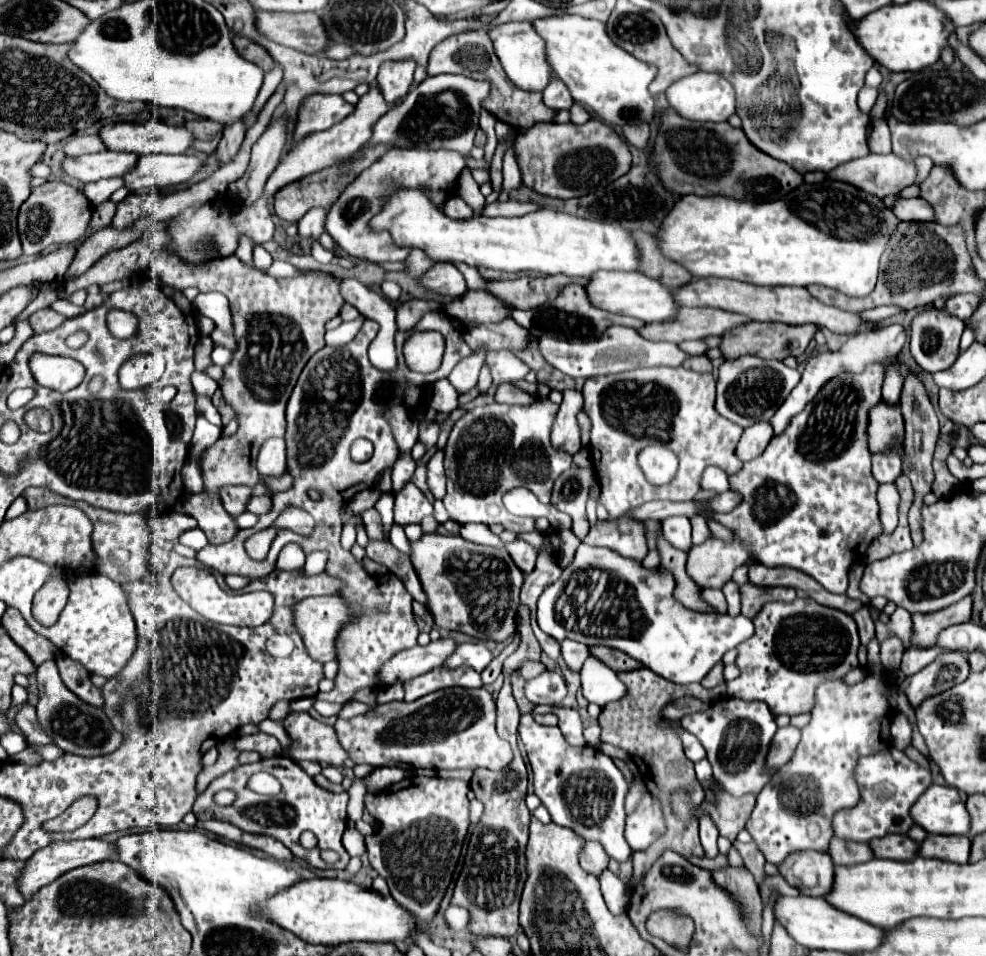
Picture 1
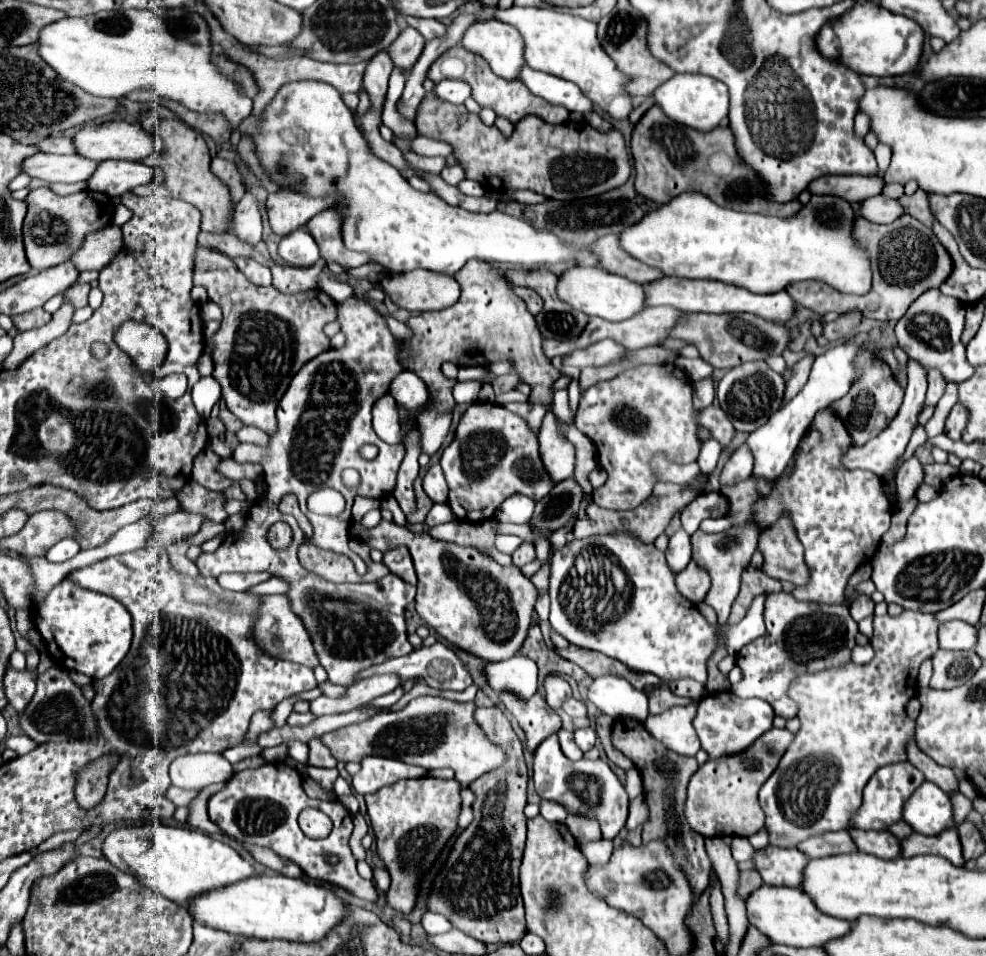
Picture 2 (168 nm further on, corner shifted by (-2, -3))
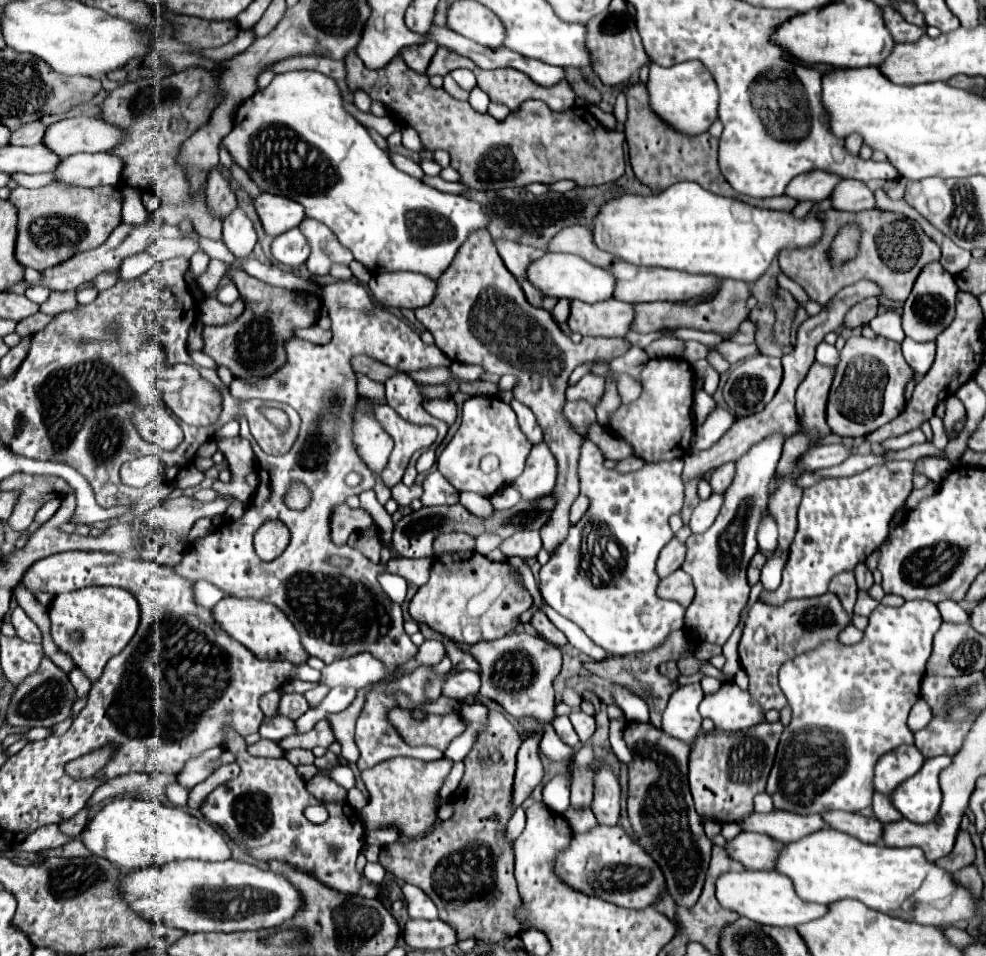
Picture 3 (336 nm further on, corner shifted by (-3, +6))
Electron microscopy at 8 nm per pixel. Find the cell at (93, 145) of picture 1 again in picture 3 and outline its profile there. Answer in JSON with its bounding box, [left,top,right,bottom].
[10,122,46,146]

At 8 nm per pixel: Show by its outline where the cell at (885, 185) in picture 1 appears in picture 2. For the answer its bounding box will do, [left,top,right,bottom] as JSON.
[809,175,885,205]

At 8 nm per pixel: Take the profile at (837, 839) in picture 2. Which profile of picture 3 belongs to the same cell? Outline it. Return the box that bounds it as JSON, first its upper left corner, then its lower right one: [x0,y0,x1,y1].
[738,808,828,844]

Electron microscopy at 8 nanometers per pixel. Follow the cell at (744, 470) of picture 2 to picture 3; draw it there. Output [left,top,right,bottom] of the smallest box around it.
[710,464,734,494]

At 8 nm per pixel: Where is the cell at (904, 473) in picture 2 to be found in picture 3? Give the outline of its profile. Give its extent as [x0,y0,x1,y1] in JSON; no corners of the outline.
[914,458,950,484]

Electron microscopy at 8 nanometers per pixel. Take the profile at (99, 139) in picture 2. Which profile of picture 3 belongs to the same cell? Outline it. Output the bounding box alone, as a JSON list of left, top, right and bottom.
[42,118,122,158]

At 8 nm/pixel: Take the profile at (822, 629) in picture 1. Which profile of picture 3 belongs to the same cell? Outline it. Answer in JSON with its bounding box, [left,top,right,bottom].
[738,592,850,712]

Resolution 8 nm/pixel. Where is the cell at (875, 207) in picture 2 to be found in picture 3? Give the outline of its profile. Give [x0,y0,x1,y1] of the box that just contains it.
[830,180,874,212]

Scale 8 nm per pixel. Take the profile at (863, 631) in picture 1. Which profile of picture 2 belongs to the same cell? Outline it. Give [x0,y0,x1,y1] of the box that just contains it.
[849,595,875,621]

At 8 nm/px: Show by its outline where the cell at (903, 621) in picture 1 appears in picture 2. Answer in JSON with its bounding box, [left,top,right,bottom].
[759,611,937,847]

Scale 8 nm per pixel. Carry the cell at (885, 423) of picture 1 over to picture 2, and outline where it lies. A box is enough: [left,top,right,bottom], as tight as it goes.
[837,361,903,445]

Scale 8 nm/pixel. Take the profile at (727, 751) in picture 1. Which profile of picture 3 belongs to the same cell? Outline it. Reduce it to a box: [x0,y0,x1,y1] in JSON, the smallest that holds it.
[700,682,764,730]

